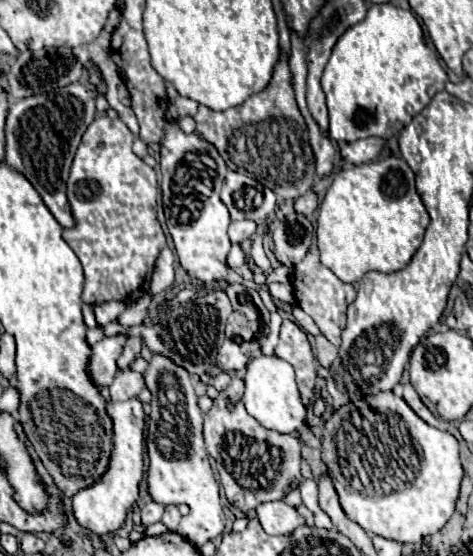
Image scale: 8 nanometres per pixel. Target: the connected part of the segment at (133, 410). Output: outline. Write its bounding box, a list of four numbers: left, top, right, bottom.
[72,398,145,534]

